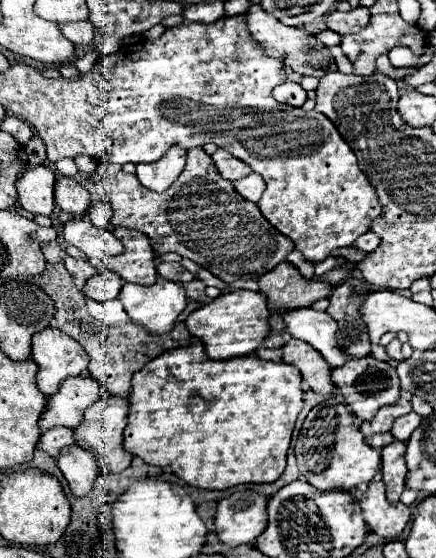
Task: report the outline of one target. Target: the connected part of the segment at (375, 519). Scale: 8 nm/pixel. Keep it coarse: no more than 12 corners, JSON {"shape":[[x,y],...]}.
{"shape":[[369,483],[361,513],[369,529],[395,539],[411,517],[405,503],[389,503],[385,485]]}

